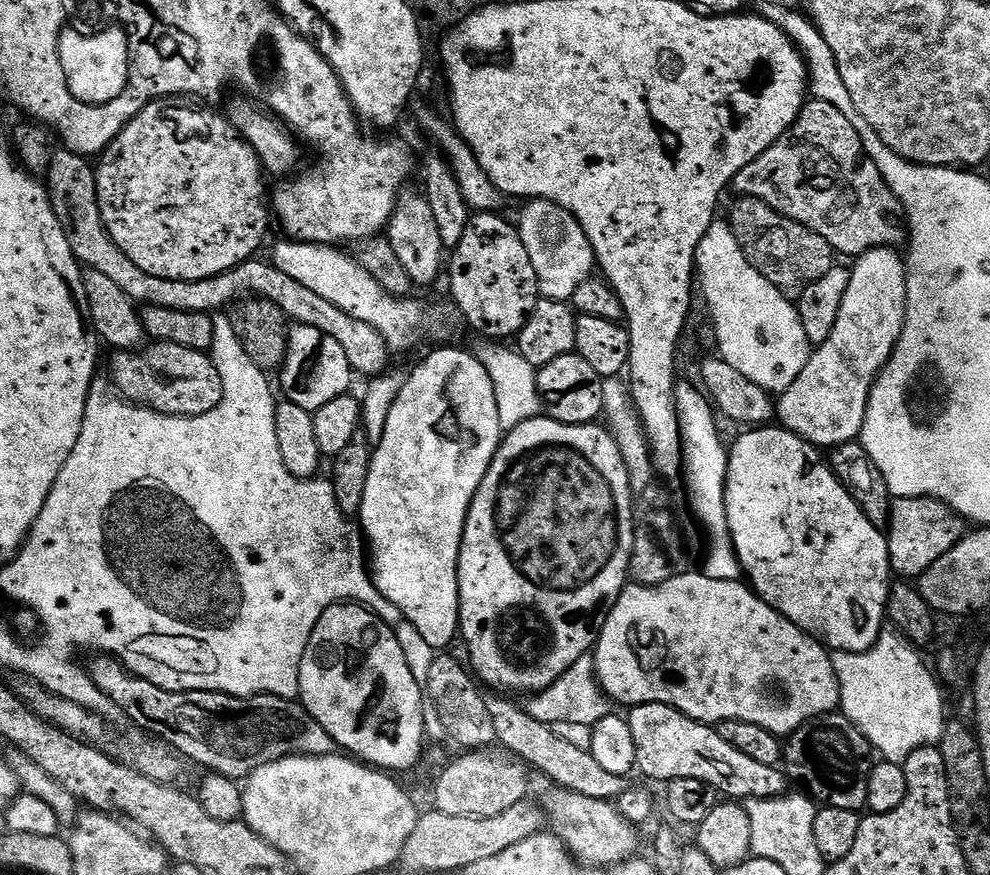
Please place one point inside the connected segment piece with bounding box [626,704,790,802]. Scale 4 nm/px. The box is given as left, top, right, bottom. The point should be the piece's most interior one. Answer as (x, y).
(669, 745)

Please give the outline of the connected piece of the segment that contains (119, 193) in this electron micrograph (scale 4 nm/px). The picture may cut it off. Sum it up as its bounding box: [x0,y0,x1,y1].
[95,96,270,280]

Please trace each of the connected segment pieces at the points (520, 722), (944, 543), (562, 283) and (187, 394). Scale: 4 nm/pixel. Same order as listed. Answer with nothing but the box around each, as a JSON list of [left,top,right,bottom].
[[486,694,632,801],[886,496,966,578],[518,199,597,301],[110,340,224,416]]

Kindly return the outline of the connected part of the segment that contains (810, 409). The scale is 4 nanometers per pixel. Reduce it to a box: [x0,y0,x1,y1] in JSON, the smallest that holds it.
[774,248,908,450]

